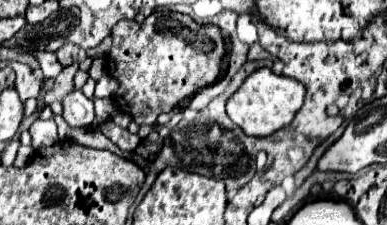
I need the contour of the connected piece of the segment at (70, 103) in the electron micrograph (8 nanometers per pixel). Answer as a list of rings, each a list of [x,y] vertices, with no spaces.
[[[71,90],[69,94],[63,96],[61,100],[63,104],[63,118],[69,126],[77,126],[77,128],[89,128],[95,122],[95,114],[93,114],[93,100],[87,98],[81,90]]]

